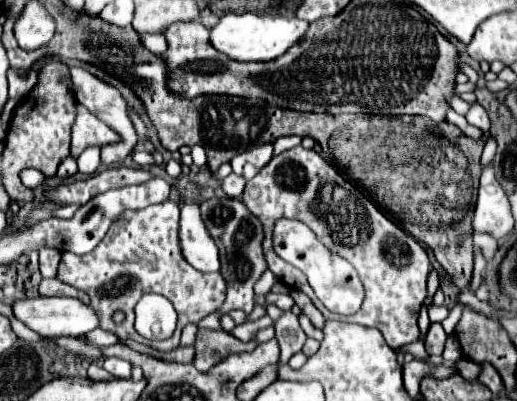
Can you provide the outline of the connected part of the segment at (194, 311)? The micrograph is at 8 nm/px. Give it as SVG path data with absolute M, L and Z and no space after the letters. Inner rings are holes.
M173 200L163 204L153 204L151 208L143 208L139 212L125 212L111 224L107 236L99 242L99 246L83 256L73 256L71 252L63 252L59 262L57 278L77 290L89 294L91 308L99 314L99 328L113 332L119 340L135 340L141 344L149 344L161 352L175 350L179 346L181 330L193 322L197 324L207 314L221 308L225 302L225 280L219 272L203 274L191 268L181 252L177 240L179 226L179 206ZM147 292L157 292L171 300L179 314L177 330L169 340L153 342L143 340L133 328L133 308L139 298ZM115 310L123 310L127 314L123 324L111 324L111 314Z

